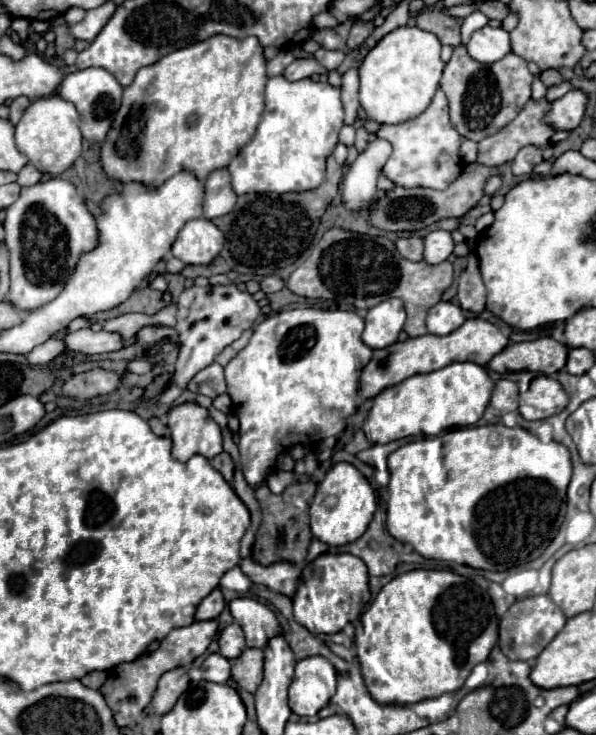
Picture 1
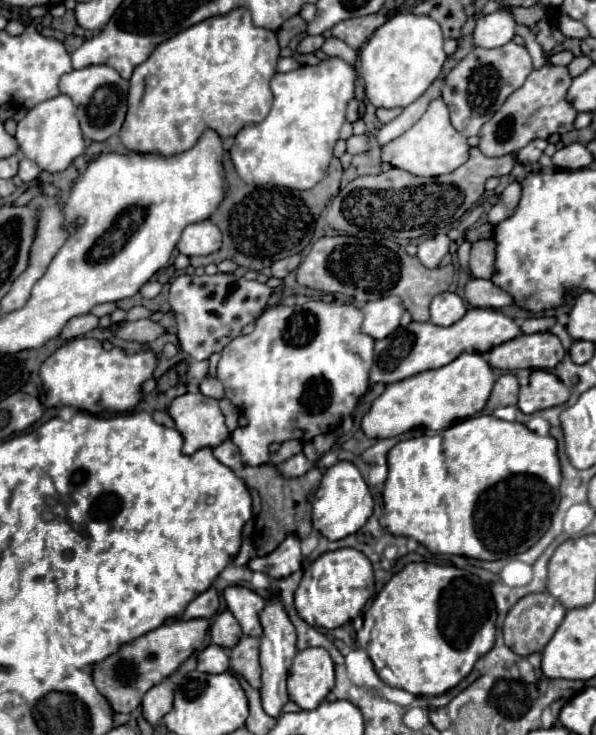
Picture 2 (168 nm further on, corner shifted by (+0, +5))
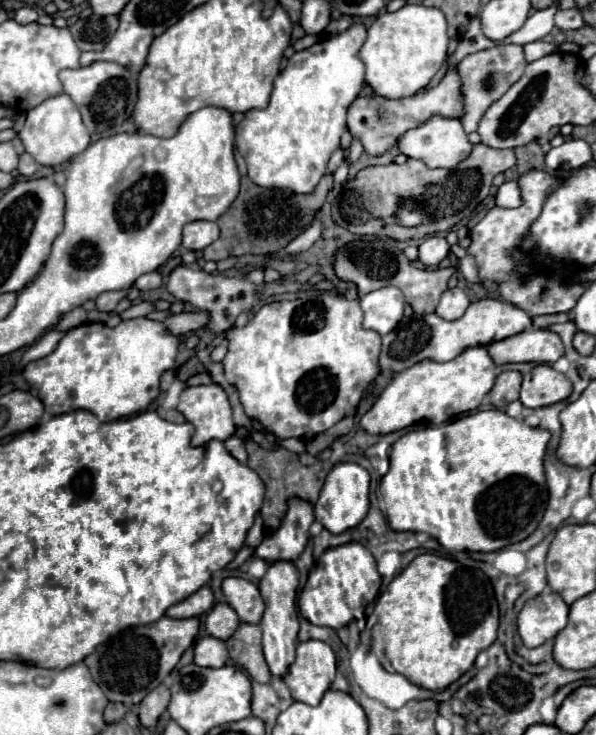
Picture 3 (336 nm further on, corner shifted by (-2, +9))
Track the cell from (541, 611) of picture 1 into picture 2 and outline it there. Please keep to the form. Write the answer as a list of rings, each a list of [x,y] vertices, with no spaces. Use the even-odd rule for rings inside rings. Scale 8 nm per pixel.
[[[548,592],[524,596],[522,600],[518,600],[518,604],[506,616],[506,622],[504,622],[506,646],[510,646],[518,656],[528,656],[532,652],[542,652],[544,646],[548,644],[548,640],[558,630],[564,614],[566,614],[566,608],[558,600],[554,600],[554,596],[550,596]]]

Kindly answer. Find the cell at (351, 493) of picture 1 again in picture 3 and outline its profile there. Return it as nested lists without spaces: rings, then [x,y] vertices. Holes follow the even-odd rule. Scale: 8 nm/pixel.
[[[338,462],[326,476],[326,482],[320,490],[320,498],[314,504],[314,516],[332,534],[342,534],[344,530],[350,530],[364,520],[370,506],[368,494],[370,494],[370,474],[360,464]]]

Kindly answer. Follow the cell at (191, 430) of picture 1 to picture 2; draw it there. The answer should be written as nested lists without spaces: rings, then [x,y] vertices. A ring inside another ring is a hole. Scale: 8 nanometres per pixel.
[[[200,392],[178,396],[168,412],[174,418],[178,432],[184,436],[184,454],[194,454],[200,448],[216,448],[230,438],[218,400]]]

